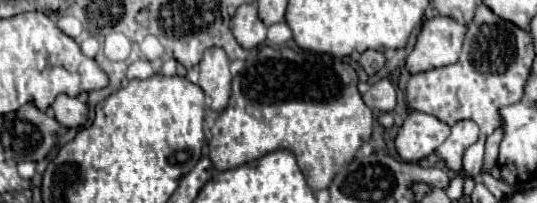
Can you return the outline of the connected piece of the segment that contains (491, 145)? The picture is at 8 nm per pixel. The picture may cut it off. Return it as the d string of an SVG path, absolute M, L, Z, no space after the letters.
M496 129L488 139L486 139L486 153L484 153L484 165L482 171L490 173L496 167L496 159L498 159L498 145L502 141L502 131Z

